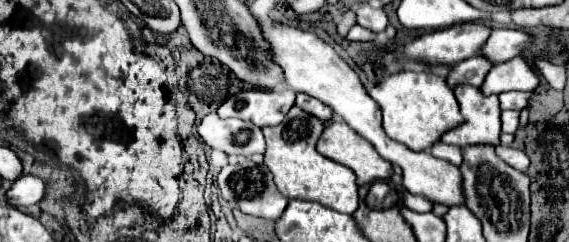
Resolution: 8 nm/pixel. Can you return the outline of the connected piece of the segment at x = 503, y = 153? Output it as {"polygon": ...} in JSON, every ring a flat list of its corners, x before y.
{"polygon":[[499,146,499,150,495,150,495,152,501,160,505,160,505,164,513,166,519,172,525,172,529,168,529,158,521,150,515,150,515,148,509,148,509,146]]}

